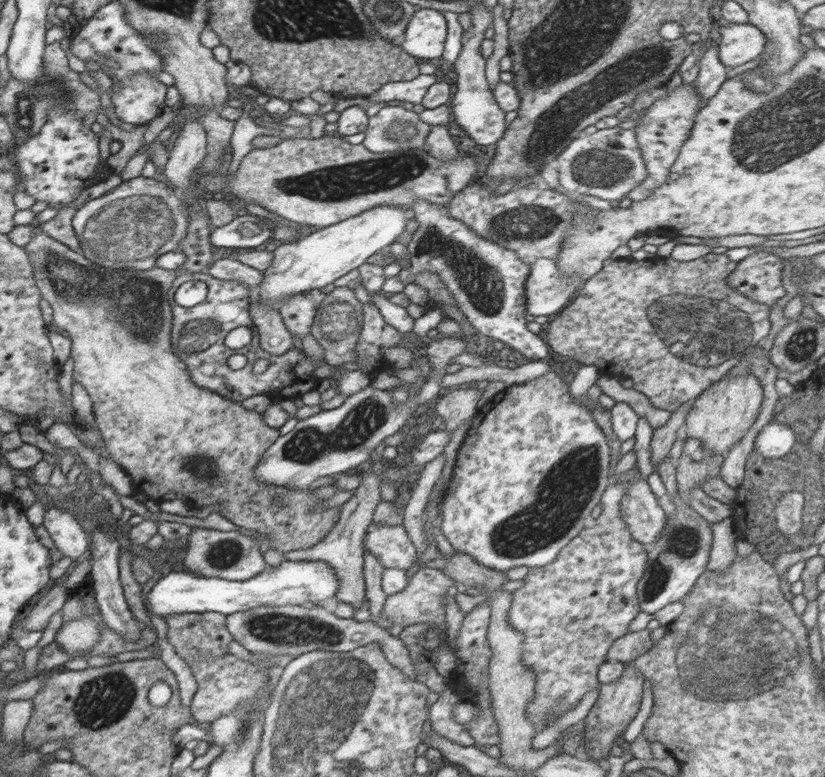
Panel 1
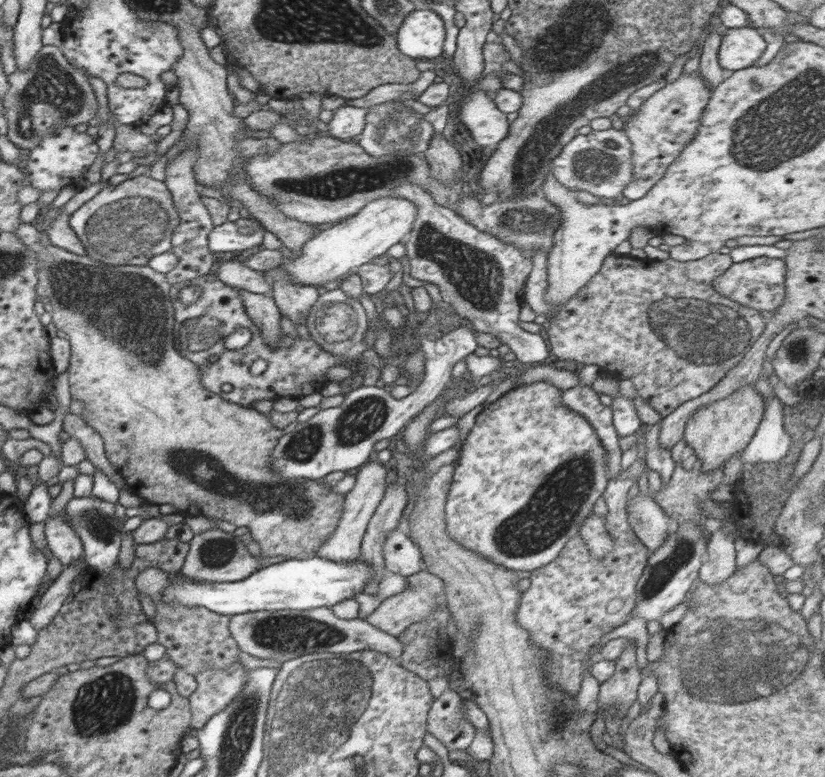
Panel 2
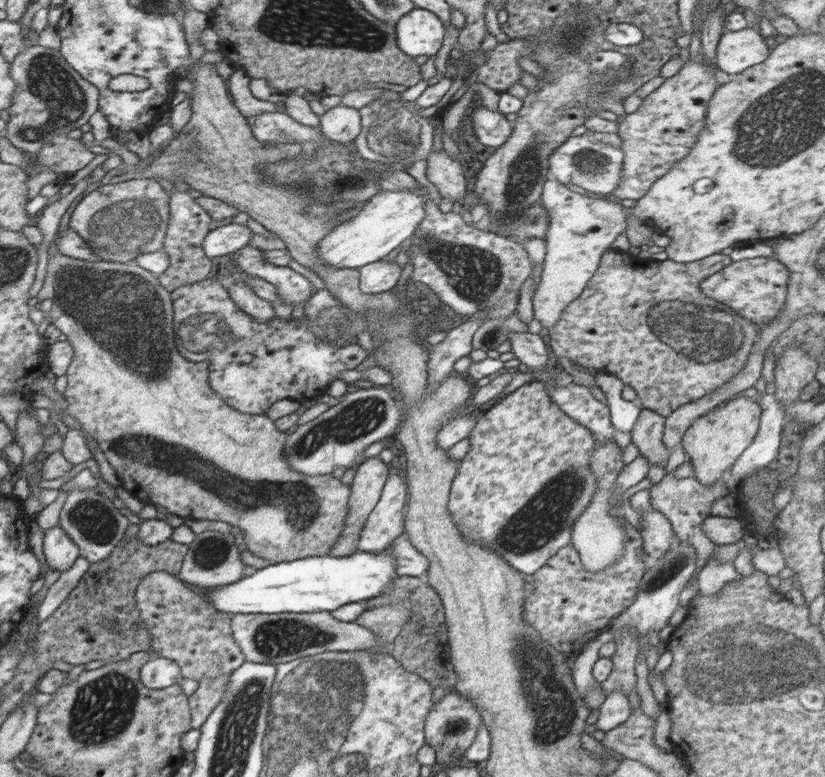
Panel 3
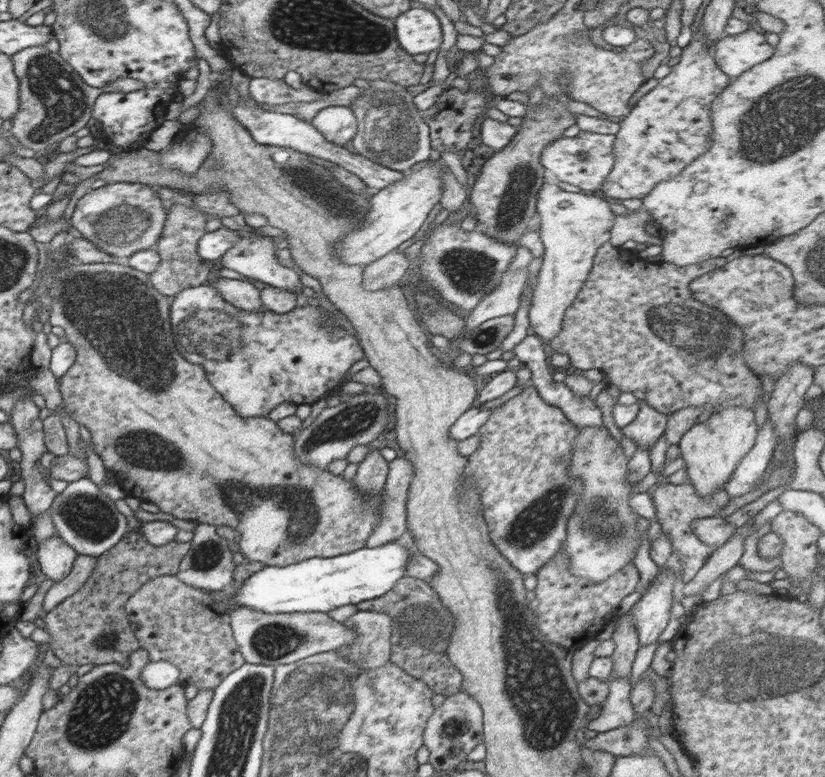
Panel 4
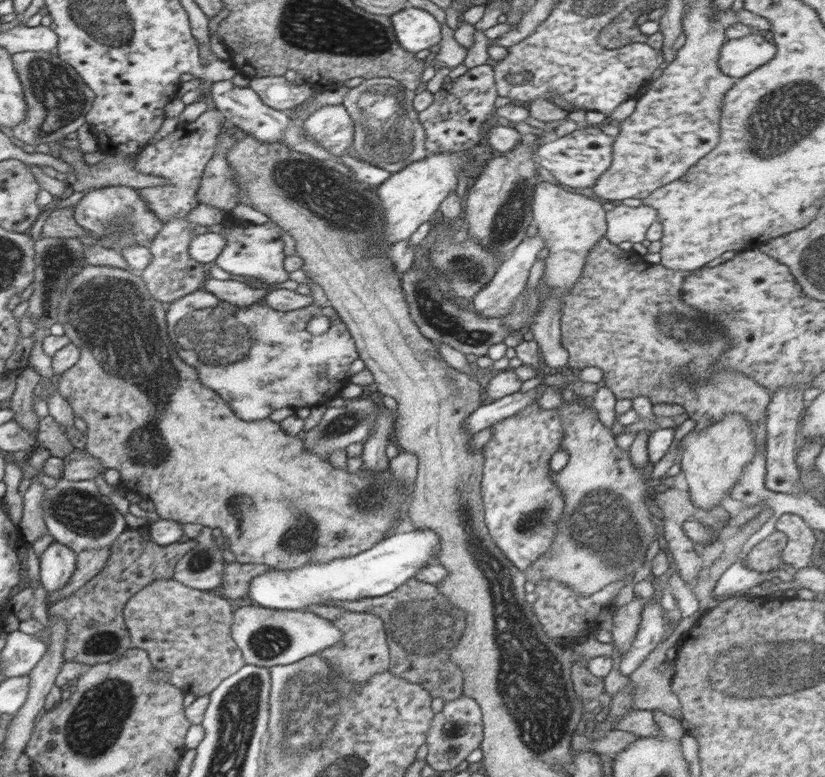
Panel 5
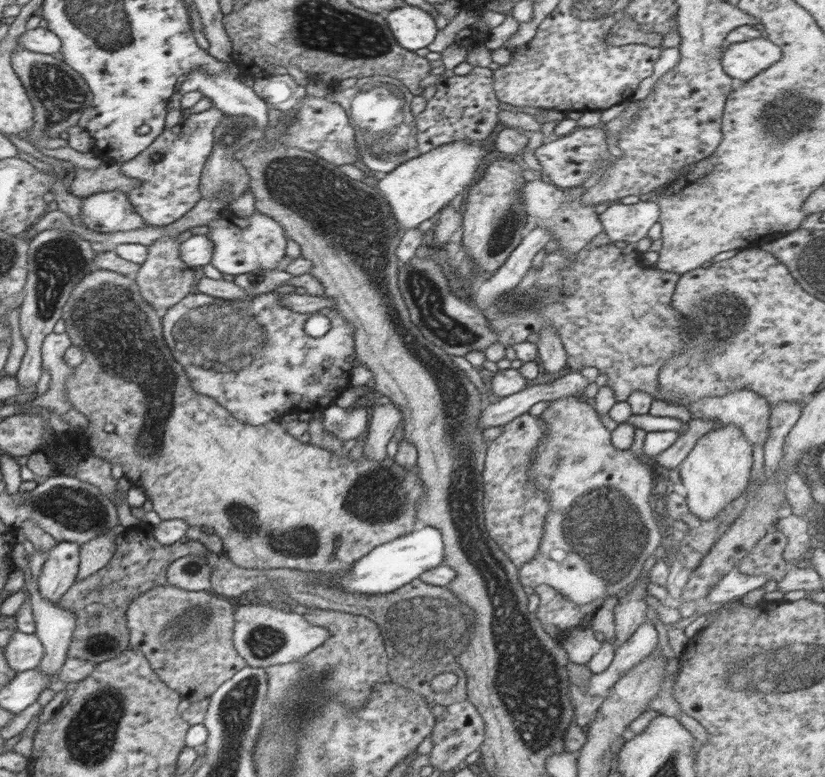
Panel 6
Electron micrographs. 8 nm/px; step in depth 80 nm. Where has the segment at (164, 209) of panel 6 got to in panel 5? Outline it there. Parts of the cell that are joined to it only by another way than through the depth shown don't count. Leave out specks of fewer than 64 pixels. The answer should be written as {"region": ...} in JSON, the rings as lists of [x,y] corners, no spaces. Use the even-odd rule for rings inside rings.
{"region":[[[218,109],[207,110],[200,114],[193,122],[180,123],[178,128],[161,138],[157,143],[146,146],[139,152],[135,160],[135,170],[142,174],[153,174],[166,178],[168,183],[163,186],[152,186],[141,188],[141,198],[145,200],[147,208],[153,210],[153,213],[165,224],[175,218],[187,216],[198,202],[198,184],[200,176],[204,172],[204,166],[213,157],[217,136],[221,132],[221,122],[227,120]],[[145,192],[162,192],[162,194],[146,194]],[[174,194],[174,196],[168,196]]]}

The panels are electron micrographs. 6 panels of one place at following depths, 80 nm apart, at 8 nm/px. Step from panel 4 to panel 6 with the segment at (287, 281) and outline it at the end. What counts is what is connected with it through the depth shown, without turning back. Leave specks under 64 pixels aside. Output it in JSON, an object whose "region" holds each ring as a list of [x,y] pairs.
{"region":[[[223,211],[223,215],[205,225],[209,230],[206,236],[213,242],[212,266],[223,275],[240,276],[252,270],[276,270],[287,250],[287,235],[270,216],[255,212],[251,216],[237,216]]]}

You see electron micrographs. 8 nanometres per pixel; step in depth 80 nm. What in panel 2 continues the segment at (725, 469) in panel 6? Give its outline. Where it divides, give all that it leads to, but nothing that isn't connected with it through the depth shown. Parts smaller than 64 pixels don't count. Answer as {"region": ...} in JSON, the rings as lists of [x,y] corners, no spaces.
{"region":[[[749,384],[726,397],[696,411],[685,426],[683,439],[697,456],[698,463],[704,472],[711,472],[724,464],[737,453],[746,448],[759,427],[765,412],[765,400],[756,390],[756,386]]]}

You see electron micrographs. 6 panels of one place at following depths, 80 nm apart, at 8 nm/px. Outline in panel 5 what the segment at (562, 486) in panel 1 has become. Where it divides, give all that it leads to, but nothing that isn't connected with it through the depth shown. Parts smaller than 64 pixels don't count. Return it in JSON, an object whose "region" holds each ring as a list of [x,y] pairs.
{"region":[[[538,402],[514,416],[493,424],[493,435],[482,448],[484,453],[481,495],[485,525],[496,546],[522,572],[537,561],[554,542],[557,522],[565,500],[550,473],[550,458],[559,451],[563,426],[556,409],[542,410]]]}

